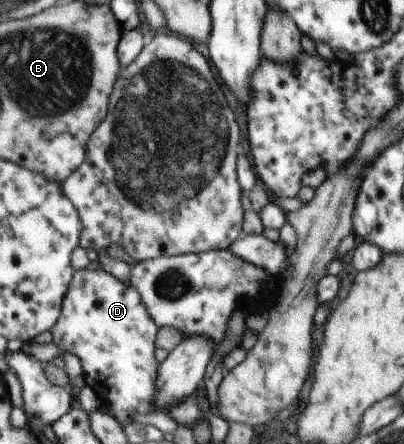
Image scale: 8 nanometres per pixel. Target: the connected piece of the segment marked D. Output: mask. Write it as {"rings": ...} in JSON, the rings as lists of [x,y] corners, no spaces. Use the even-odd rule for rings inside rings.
{"rings":[[[102,267],[102,269],[97,269],[96,271],[92,271],[92,269],[77,270],[75,280],[72,281],[71,291],[68,292],[67,300],[63,307],[63,316],[60,318],[59,324],[56,325],[52,333],[53,341],[58,343],[64,351],[68,351],[79,357],[84,367],[83,373],[86,377],[86,383],[96,391],[103,403],[112,409],[112,413],[114,413],[116,419],[119,419],[122,425],[128,425],[128,423],[134,422],[134,417],[136,417],[138,413],[149,414],[156,412],[156,409],[158,409],[158,403],[156,403],[156,401],[159,395],[158,379],[161,364],[158,363],[158,359],[156,359],[156,349],[159,348],[157,346],[157,340],[160,331],[161,327],[156,323],[156,319],[152,317],[148,305],[144,303],[144,299],[142,299],[142,295],[140,295],[140,290],[136,286],[126,285],[124,281],[120,281],[119,277],[108,273],[108,271]]]}

